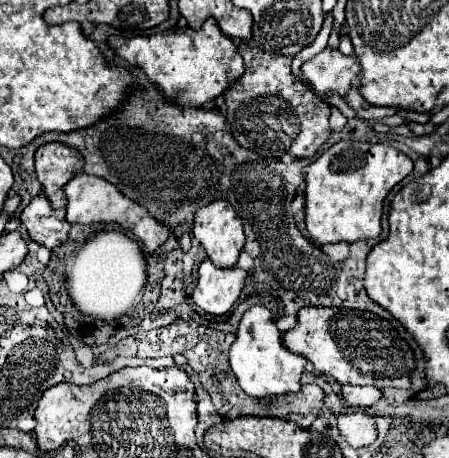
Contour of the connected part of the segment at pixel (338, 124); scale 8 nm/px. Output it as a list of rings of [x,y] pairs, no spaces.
[[[331,106],[331,118],[329,118],[331,132],[339,132],[345,124],[347,124],[347,118],[345,118],[345,116],[335,108],[335,106]]]

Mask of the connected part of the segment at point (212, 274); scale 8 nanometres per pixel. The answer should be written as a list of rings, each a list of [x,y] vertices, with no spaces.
[[[205,258],[199,264],[197,272],[199,272],[197,286],[191,294],[193,302],[203,312],[209,312],[215,316],[227,314],[245,286],[247,272],[241,270],[239,266],[219,268],[209,258]]]

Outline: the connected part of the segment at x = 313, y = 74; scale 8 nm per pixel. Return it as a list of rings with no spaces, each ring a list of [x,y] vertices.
[[[325,48],[301,66],[301,74],[321,98],[329,98],[333,94],[345,96],[353,80],[359,76],[359,62],[355,56],[343,56],[339,50]]]

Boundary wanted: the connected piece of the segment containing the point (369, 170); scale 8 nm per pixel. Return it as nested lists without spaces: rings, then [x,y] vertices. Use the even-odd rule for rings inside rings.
[[[341,140],[333,146],[329,146],[313,164],[303,168],[305,176],[305,226],[321,244],[333,244],[333,242],[357,242],[367,238],[377,238],[381,234],[381,214],[383,214],[383,200],[387,198],[389,190],[401,182],[409,172],[413,170],[413,162],[409,156],[399,152],[393,146],[385,144],[367,144],[367,142],[353,142],[353,140]]]

